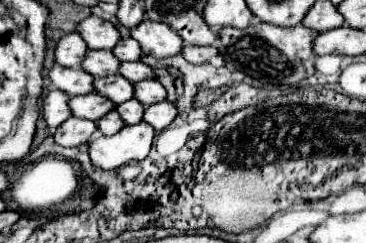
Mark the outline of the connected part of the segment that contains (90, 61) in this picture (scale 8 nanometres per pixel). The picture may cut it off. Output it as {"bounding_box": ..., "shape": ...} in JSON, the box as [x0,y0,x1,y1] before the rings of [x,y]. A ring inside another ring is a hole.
{"bounding_box":[81,50,119,78],"shape":[[[87,50],[81,62],[81,68],[95,78],[115,74],[117,66],[119,66],[119,60],[111,54],[111,50]]]}

